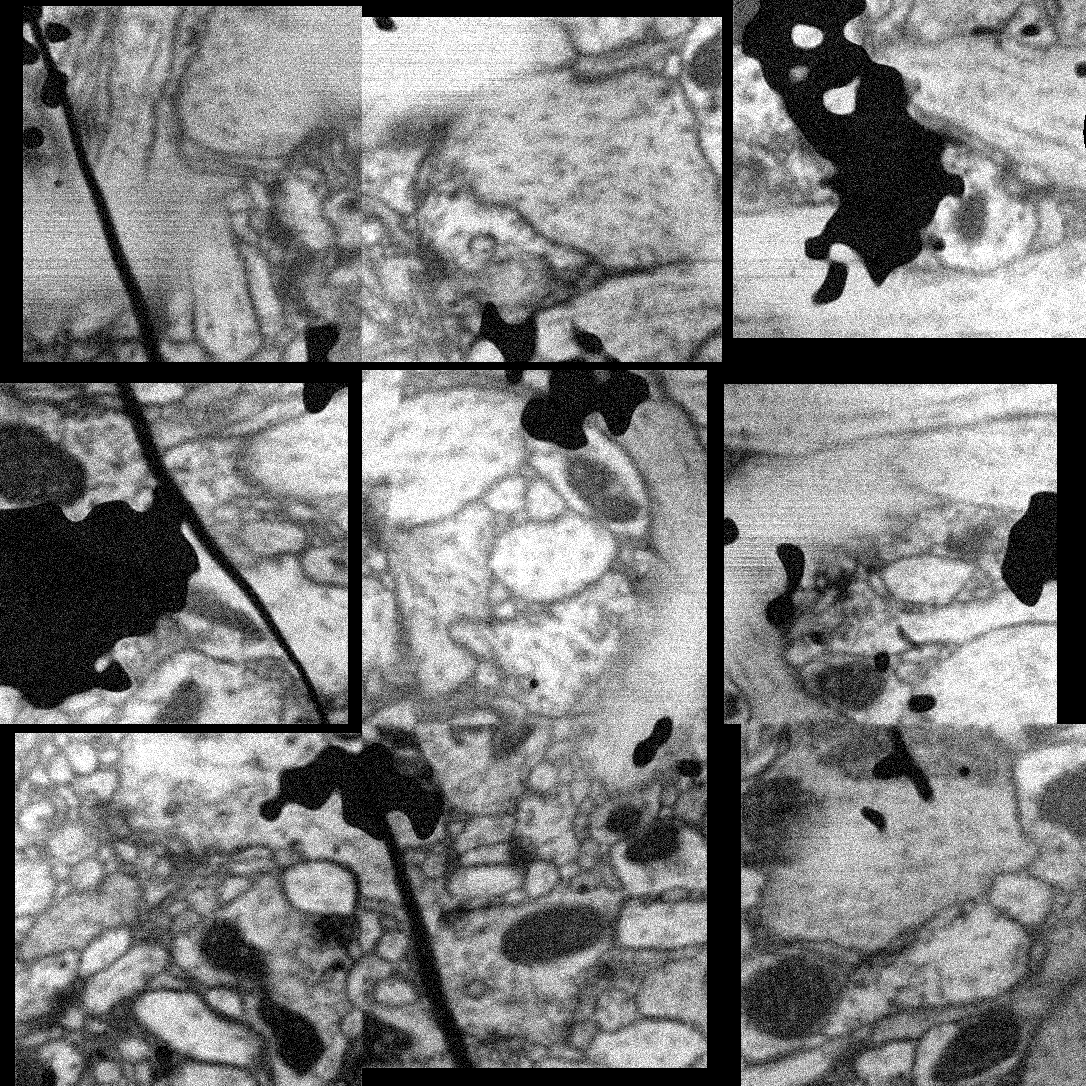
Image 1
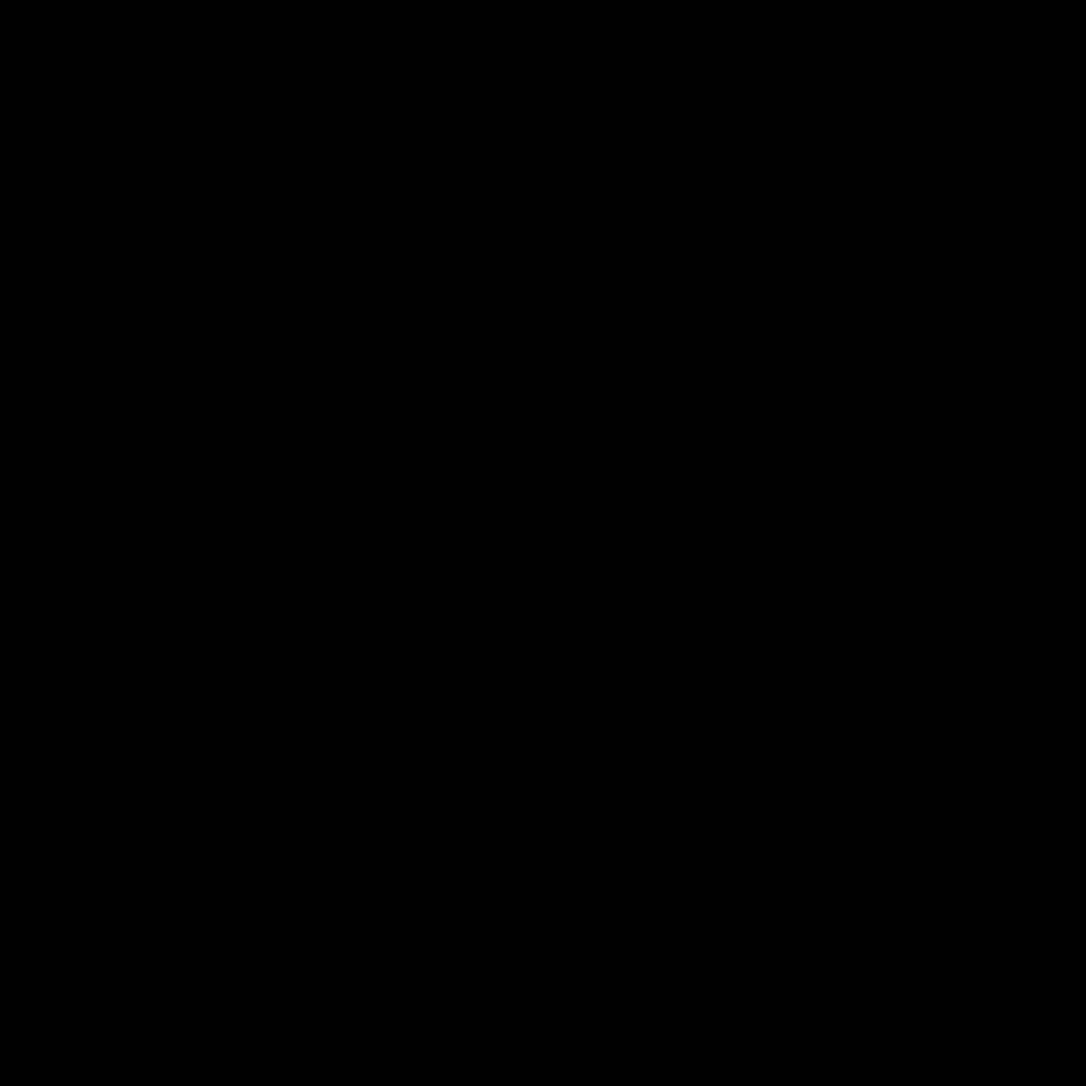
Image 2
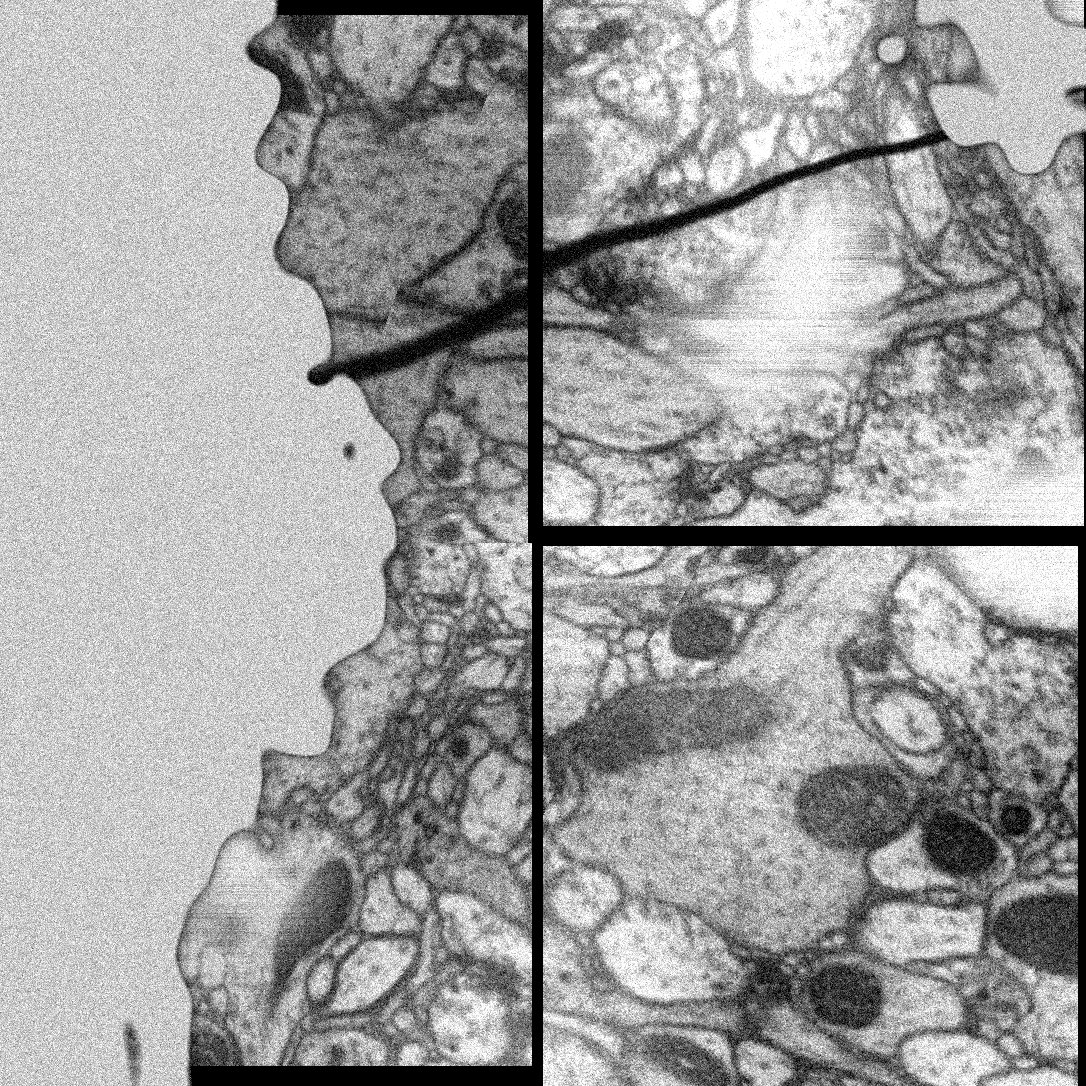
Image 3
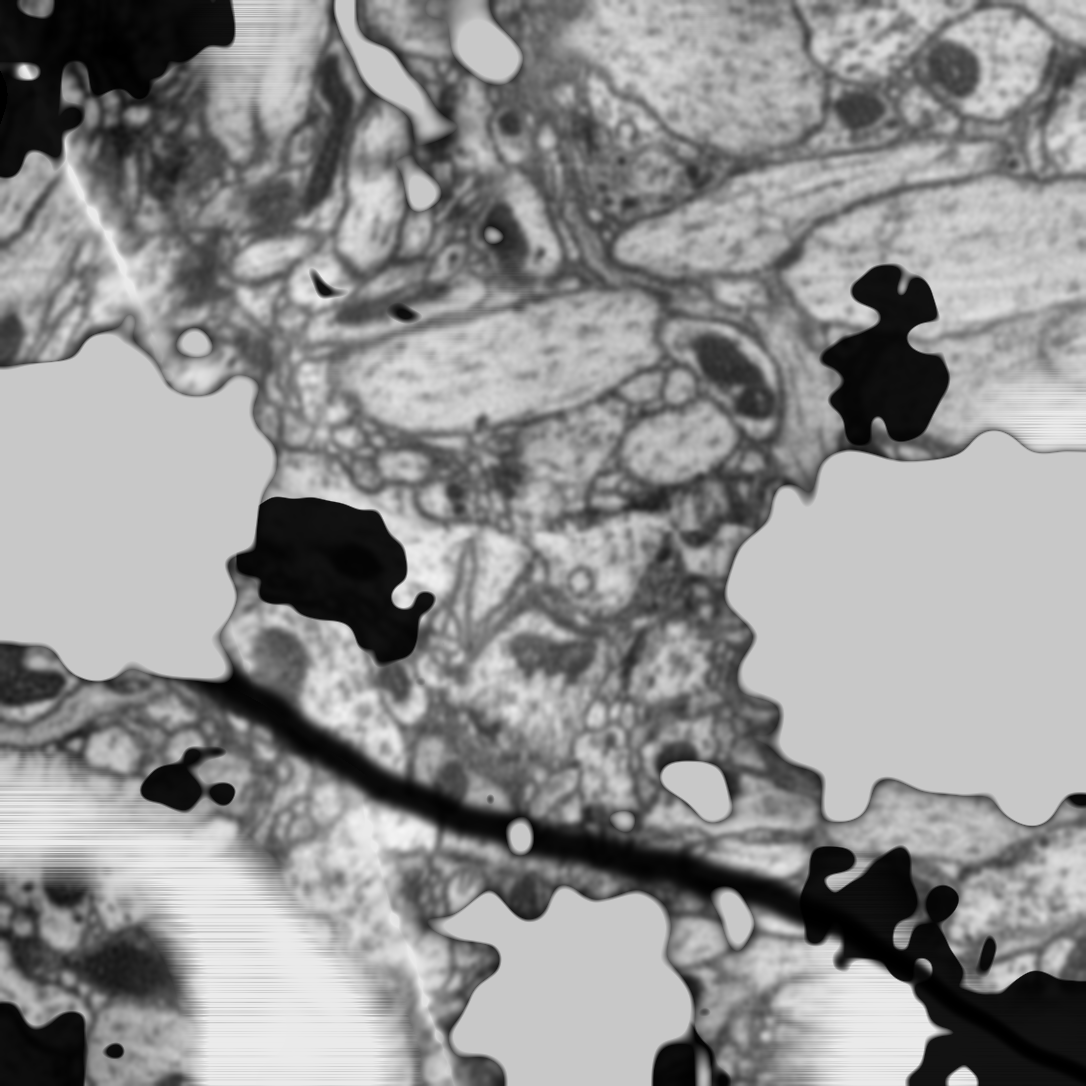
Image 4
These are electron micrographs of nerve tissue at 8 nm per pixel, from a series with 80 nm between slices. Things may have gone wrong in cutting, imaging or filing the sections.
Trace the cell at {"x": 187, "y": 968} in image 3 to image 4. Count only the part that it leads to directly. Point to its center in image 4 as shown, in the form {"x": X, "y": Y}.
{"x": 464, "y": 898}

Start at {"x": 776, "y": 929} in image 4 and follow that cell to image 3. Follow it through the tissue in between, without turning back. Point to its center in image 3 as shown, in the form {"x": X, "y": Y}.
{"x": 954, "y": 1063}

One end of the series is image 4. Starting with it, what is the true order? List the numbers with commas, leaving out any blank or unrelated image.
4, 1, 3

